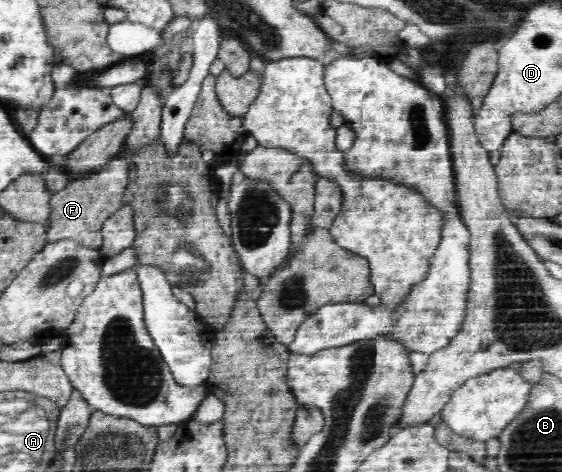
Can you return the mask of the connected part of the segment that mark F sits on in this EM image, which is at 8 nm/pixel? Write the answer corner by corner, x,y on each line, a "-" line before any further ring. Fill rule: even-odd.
117,157
103,165
99,171
83,178
74,178
65,189
54,193
49,201
51,217
46,229
46,243
71,239
83,247
99,248
103,243
102,228
105,221
123,206
123,195
128,184
128,166

